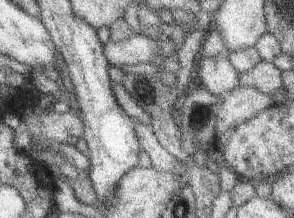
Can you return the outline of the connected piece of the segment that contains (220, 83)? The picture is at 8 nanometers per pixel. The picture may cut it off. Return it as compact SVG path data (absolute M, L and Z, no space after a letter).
M222 53L200 61L198 79L198 84L207 91L224 96L238 86L239 72L231 65L229 58Z

